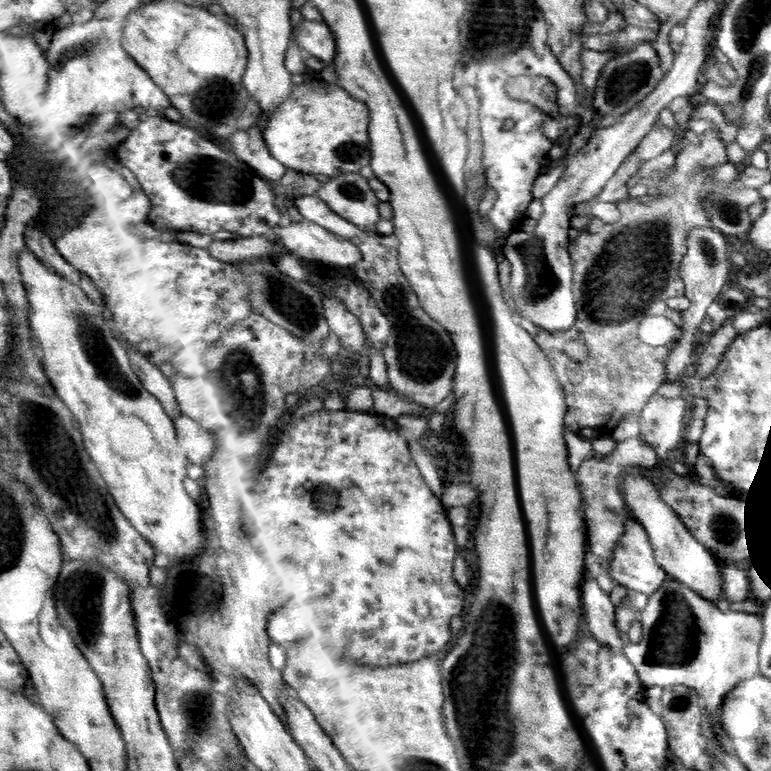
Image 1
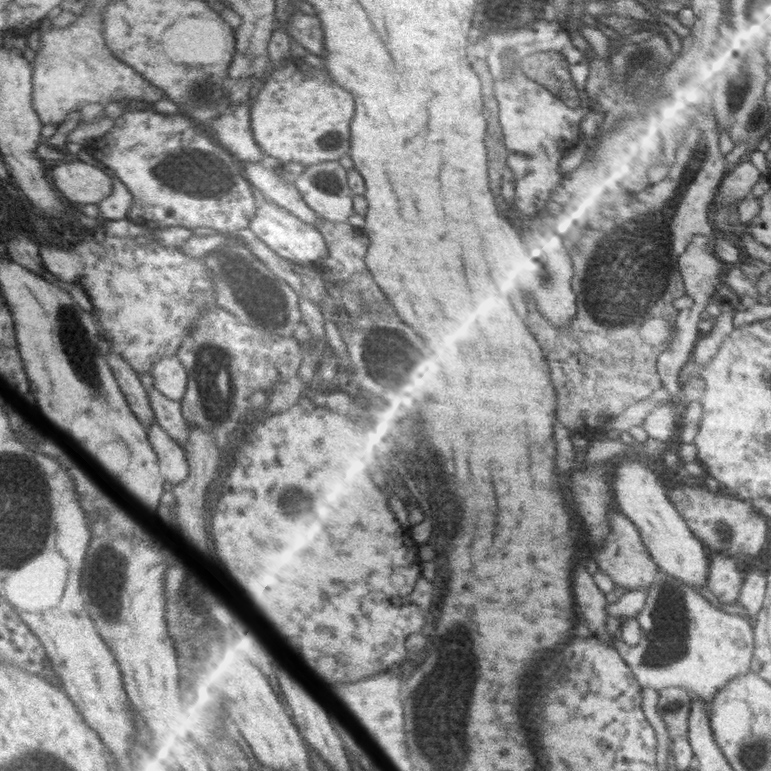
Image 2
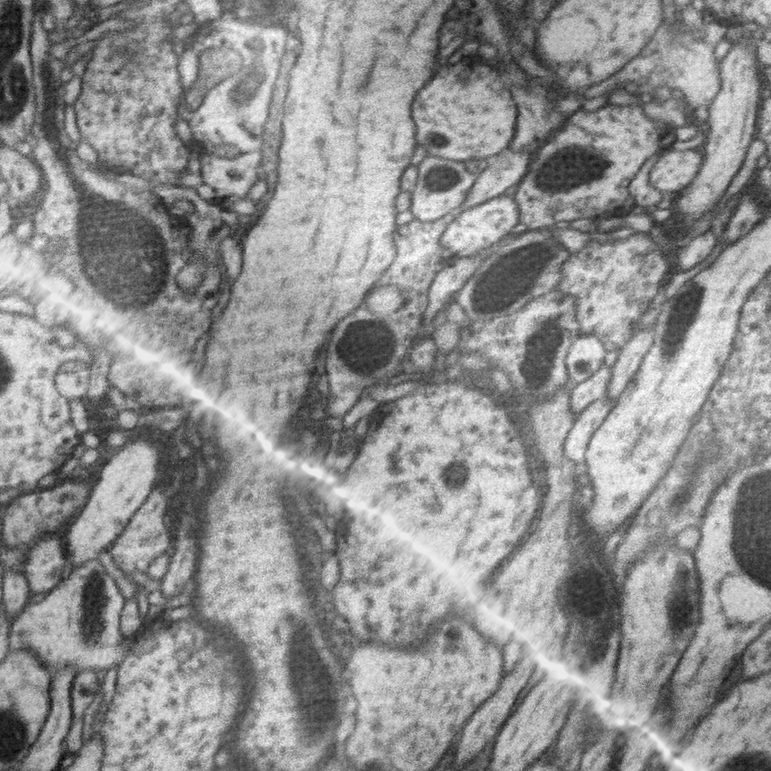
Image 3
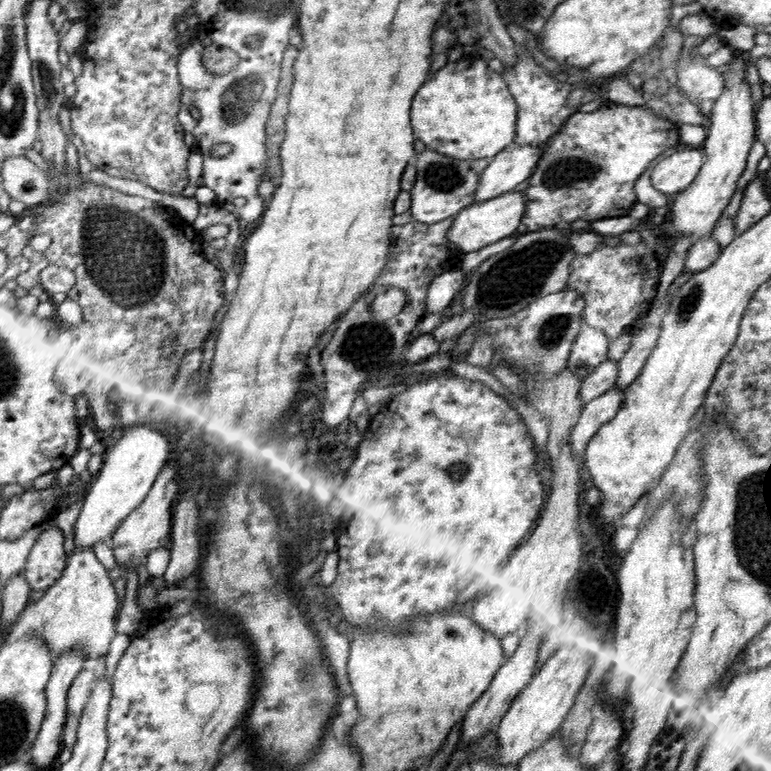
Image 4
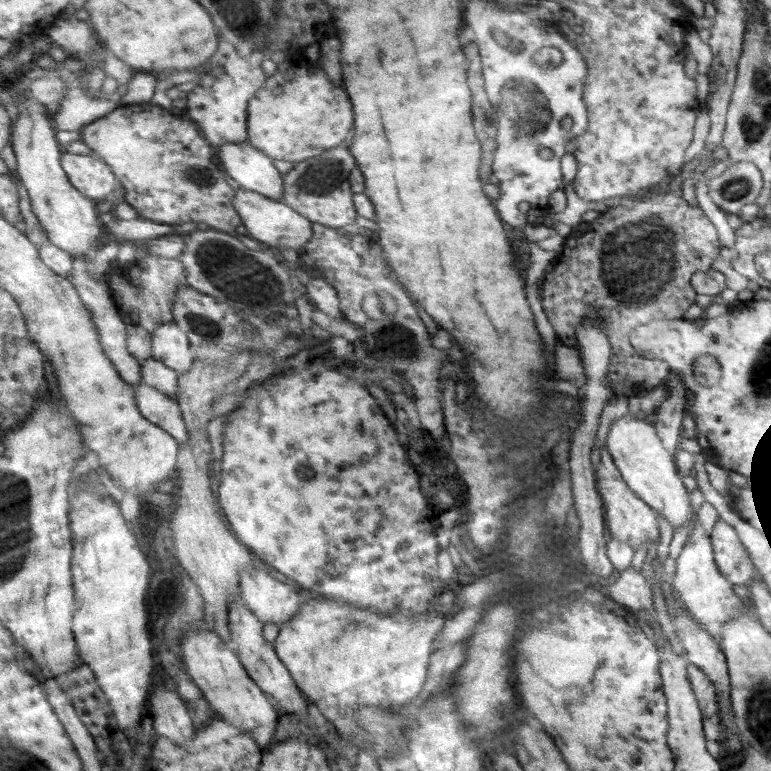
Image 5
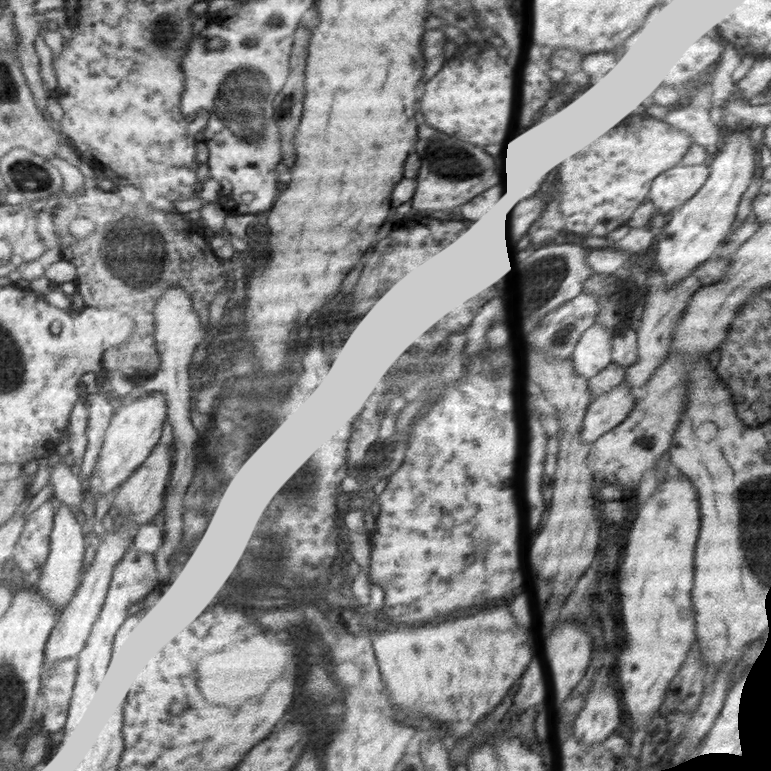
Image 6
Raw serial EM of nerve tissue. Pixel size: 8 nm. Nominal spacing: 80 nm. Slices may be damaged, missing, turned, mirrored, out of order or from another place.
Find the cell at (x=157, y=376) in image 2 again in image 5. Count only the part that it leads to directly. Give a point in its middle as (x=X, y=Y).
(x=170, y=346)

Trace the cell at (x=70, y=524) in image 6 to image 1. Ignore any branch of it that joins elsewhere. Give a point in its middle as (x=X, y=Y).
(x=685, y=641)

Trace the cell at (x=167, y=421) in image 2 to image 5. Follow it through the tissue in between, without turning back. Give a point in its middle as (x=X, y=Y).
(x=154, y=374)

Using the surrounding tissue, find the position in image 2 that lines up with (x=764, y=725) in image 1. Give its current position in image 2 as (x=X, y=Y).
(x=755, y=732)

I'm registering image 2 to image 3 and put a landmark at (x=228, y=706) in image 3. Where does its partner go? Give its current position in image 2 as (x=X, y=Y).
(x=531, y=720)

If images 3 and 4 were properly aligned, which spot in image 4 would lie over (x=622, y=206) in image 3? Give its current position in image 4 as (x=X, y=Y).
(x=623, y=208)

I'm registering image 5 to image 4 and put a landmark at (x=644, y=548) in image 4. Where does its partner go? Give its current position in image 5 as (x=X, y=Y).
(x=120, y=552)

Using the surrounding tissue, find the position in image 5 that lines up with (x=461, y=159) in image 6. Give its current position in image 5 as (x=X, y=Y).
(x=312, y=174)

